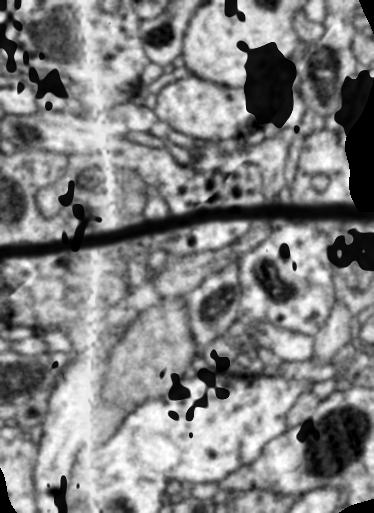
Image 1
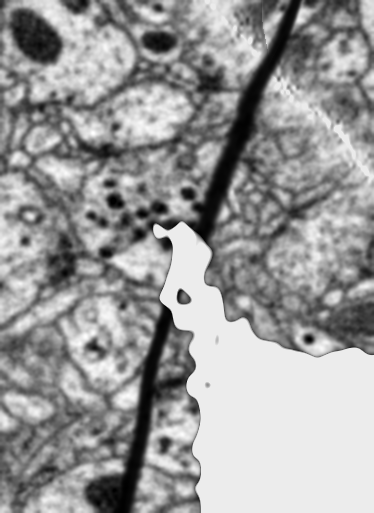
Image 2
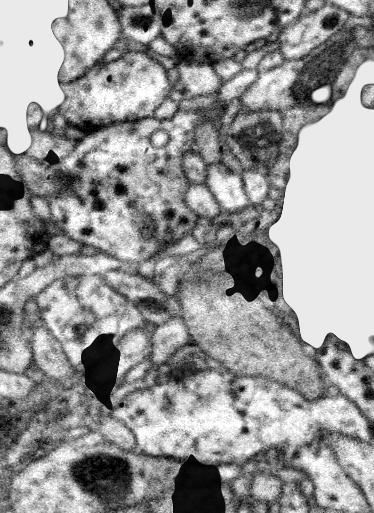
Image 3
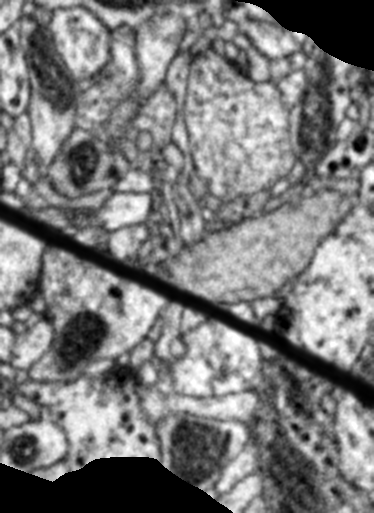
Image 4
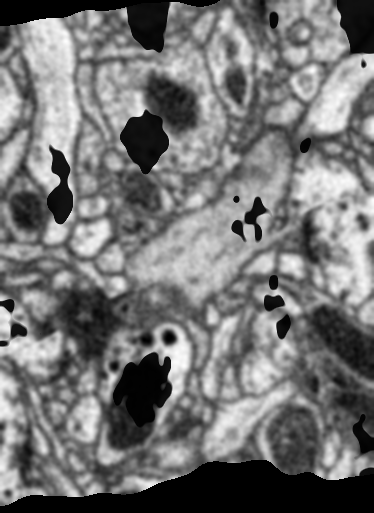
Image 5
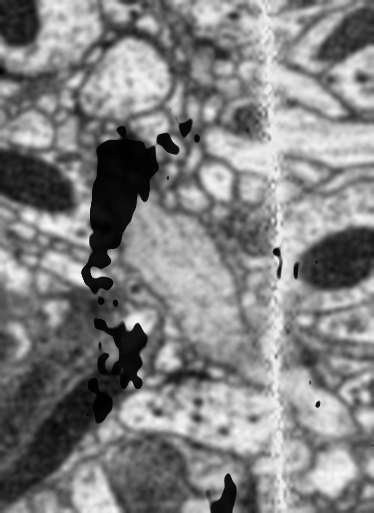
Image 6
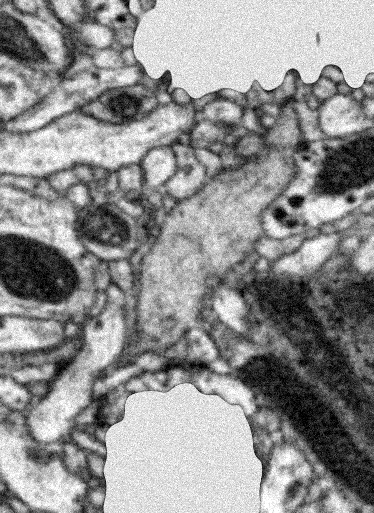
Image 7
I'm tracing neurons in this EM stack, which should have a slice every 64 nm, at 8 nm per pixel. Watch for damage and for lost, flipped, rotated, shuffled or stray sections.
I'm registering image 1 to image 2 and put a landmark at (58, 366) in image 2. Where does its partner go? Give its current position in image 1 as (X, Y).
(348, 286)

